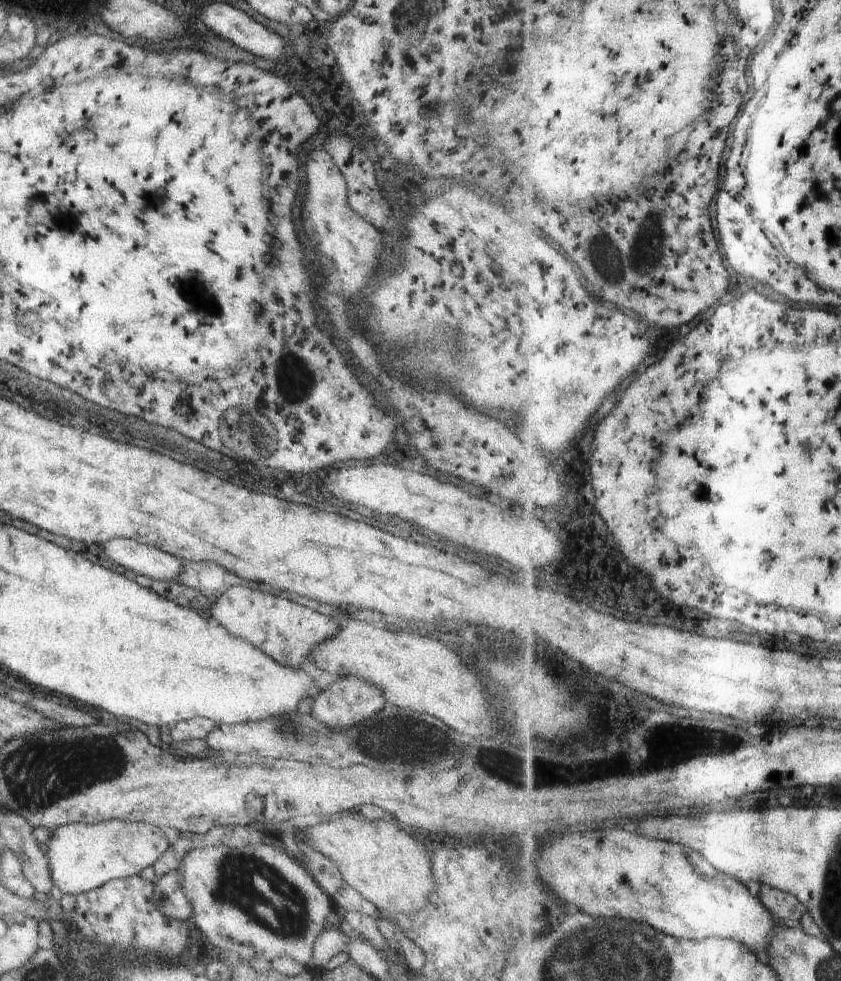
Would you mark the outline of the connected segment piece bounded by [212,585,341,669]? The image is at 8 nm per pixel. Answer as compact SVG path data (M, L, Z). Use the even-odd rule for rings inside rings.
M236 585L216 597L212 616L230 634L250 642L274 662L291 669L302 669L302 664L310 661L314 648L334 638L341 629L326 615L290 599Z

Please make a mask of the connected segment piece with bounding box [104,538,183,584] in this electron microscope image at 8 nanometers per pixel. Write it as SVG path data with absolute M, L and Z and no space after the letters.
M116 538L112 542L104 544L104 552L110 560L118 562L126 570L132 570L137 575L148 576L154 580L166 580L166 582L178 582L181 580L183 566L180 560L174 556L152 548L152 546L142 546L134 540L126 538Z

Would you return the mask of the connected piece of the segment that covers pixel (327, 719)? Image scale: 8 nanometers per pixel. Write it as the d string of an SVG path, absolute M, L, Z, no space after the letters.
M346 675L331 683L326 690L321 690L314 697L311 713L321 724L343 729L356 723L359 724L360 721L365 721L372 715L382 712L385 709L384 706L386 706L386 700L382 698L382 692L374 684L370 684L370 682L366 682L365 678L356 675Z

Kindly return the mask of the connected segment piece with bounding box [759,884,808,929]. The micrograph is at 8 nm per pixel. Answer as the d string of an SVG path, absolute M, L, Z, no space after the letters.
M762 884L759 897L775 915L776 920L802 929L802 916L806 914L808 907L795 894L774 890L773 886Z

